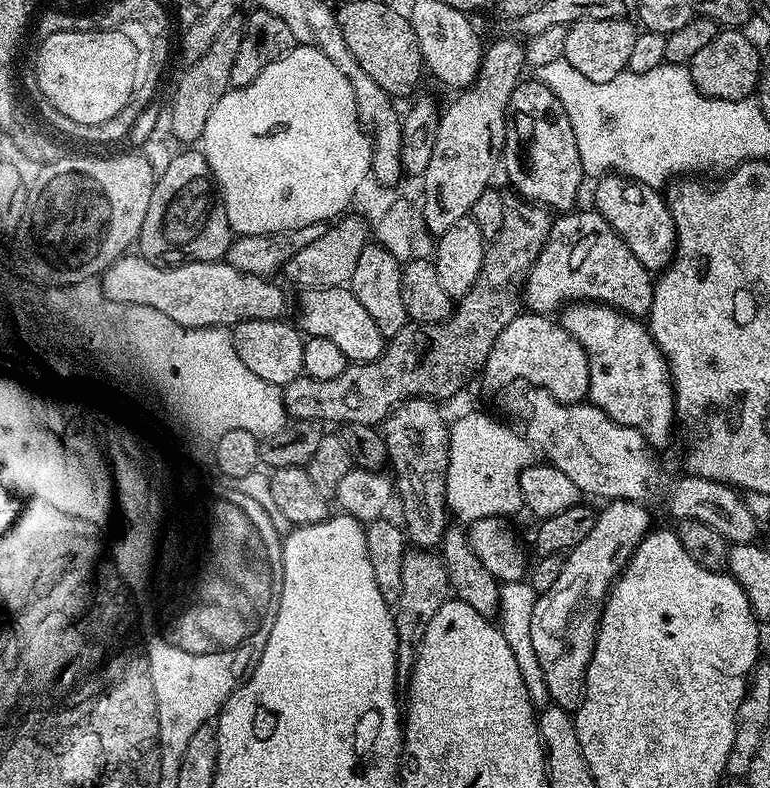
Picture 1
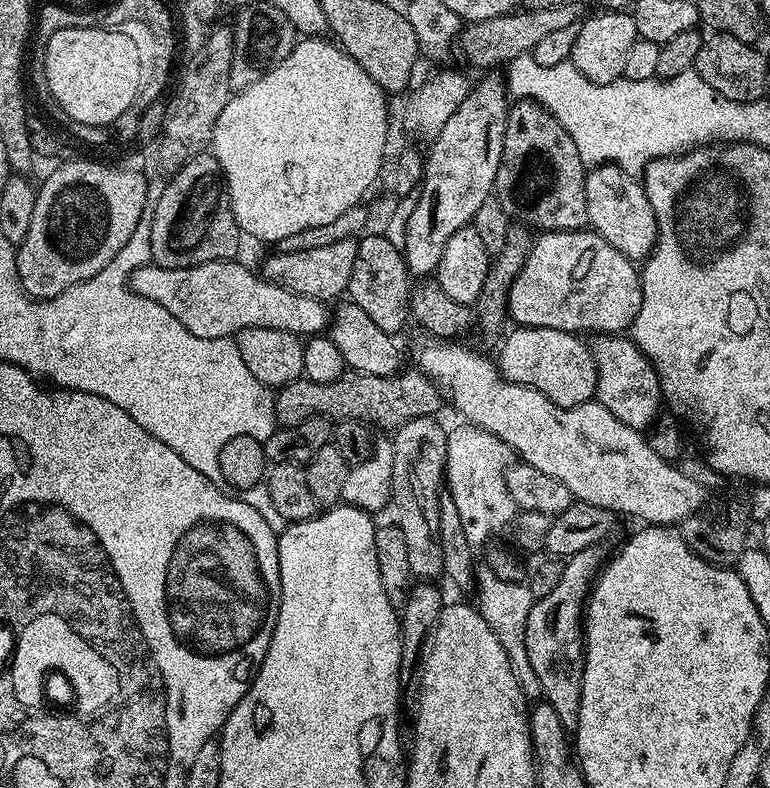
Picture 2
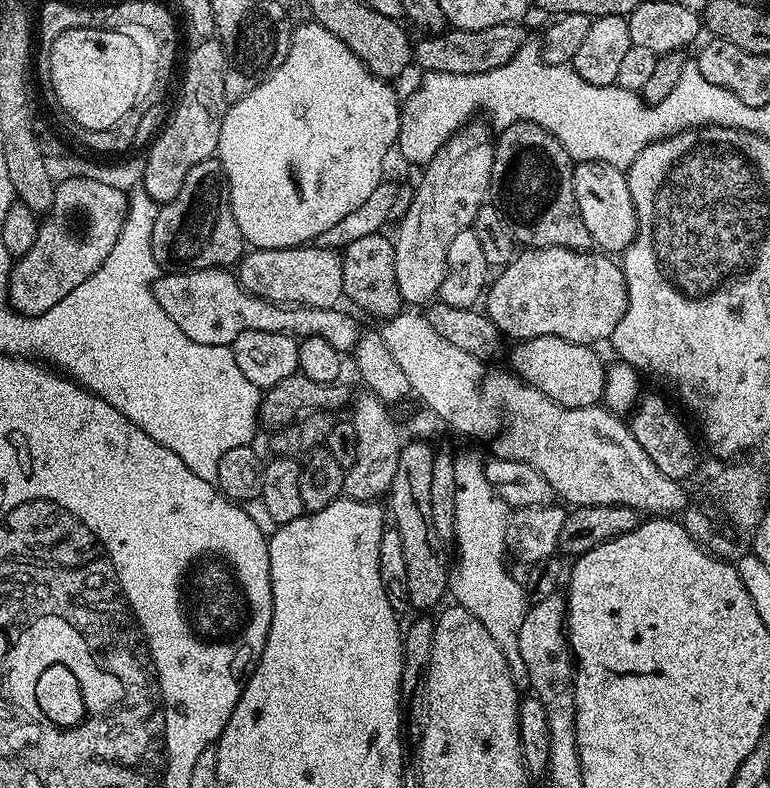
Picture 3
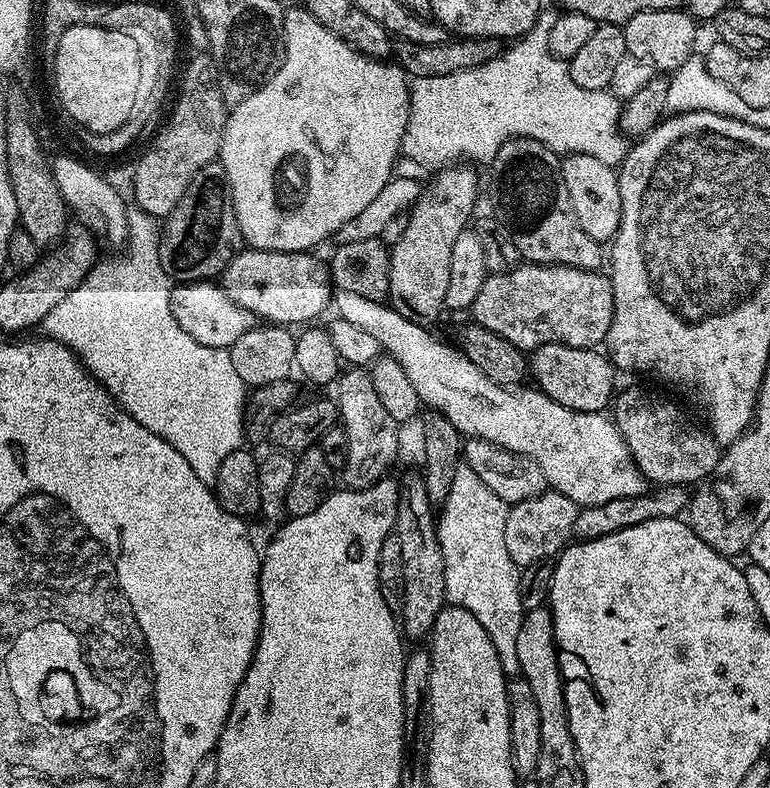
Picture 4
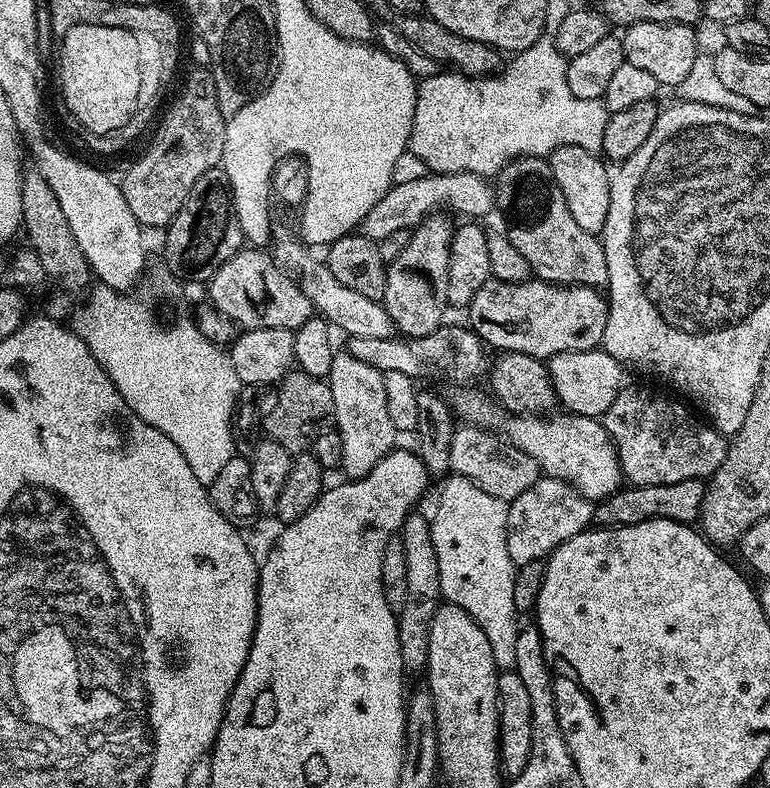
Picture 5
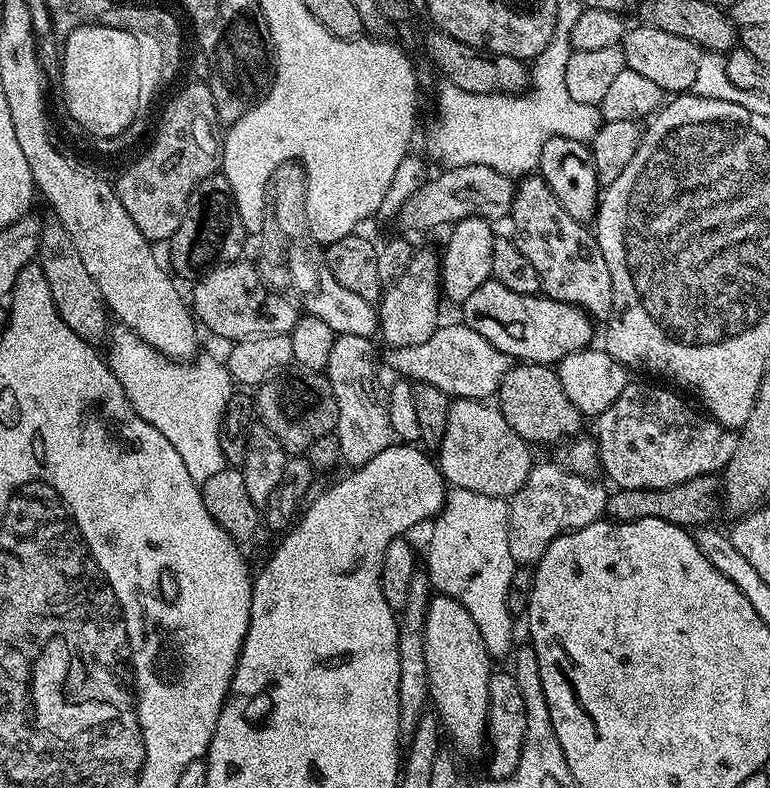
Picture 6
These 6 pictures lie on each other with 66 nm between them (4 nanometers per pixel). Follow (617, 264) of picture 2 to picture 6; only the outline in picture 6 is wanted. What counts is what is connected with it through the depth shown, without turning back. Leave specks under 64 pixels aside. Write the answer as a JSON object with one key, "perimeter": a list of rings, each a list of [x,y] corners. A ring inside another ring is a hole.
{"perimeter":[[[494,279],[478,286],[478,290],[466,298],[462,312],[463,323],[468,324],[470,330],[482,334],[490,346],[520,362],[556,366],[566,354],[583,352],[593,343],[594,321],[580,305],[558,302],[543,294],[518,294]]]}

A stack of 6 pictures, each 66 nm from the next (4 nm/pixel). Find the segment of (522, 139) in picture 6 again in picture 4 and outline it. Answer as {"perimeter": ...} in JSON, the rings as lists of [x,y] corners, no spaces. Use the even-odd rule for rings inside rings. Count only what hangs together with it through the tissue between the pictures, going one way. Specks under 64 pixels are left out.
{"perimeter":[[[541,11],[536,25],[525,36],[519,37],[515,43],[505,47],[499,55],[485,64],[442,77],[413,79],[408,93],[406,130],[400,143],[402,155],[414,158],[414,162],[429,170],[439,170],[461,162],[487,165],[506,141],[516,136],[525,136],[550,146],[550,150],[557,154],[577,152],[590,154],[590,158],[599,158],[601,162],[613,166],[623,164],[630,144],[622,135],[619,125],[621,101],[608,90],[582,90],[582,86],[578,86],[574,78],[570,78],[567,63],[557,60],[548,49],[550,26],[554,26],[555,21],[553,13]]]}

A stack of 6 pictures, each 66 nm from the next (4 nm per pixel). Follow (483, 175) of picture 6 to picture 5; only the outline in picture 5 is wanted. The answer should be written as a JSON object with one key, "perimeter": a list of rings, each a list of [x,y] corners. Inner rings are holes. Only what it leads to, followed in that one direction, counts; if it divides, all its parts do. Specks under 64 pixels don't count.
{"perimeter":[[[441,172],[414,178],[410,182],[393,184],[382,198],[374,205],[374,210],[362,218],[359,235],[377,242],[390,237],[396,230],[411,230],[428,216],[447,210],[449,213],[461,212],[464,218],[480,218],[497,203],[498,196],[493,185],[478,174],[469,172]],[[444,208],[449,208],[444,209]],[[452,211],[452,212],[451,212]]]}

